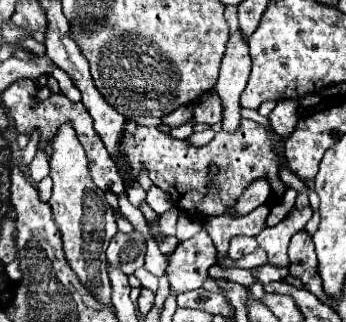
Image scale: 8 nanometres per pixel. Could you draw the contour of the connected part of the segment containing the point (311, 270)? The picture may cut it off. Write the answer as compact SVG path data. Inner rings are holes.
M300 230L292 240L288 248L288 260L290 260L290 274L294 278L300 278L304 288L310 290L316 298L322 302L328 302L328 296L324 294L324 288L320 286L320 276L318 276L318 262L316 262L316 252L312 246L312 236Z

